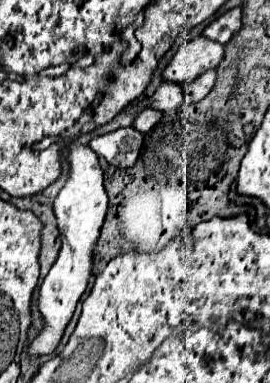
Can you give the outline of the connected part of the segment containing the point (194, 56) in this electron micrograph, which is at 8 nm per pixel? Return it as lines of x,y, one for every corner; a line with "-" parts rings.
199,36
179,48
179,52
163,70
163,78
181,84
193,82
193,78
197,78
205,70
217,68
223,56
225,56
225,44

